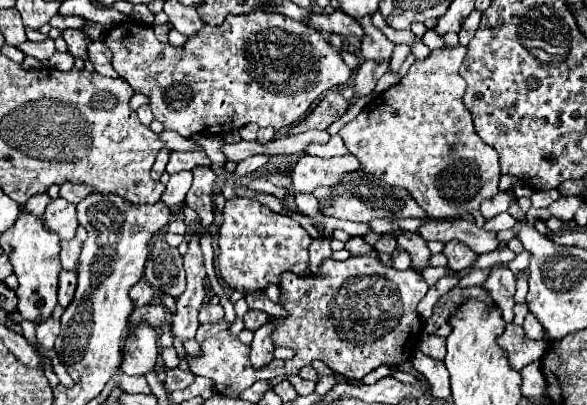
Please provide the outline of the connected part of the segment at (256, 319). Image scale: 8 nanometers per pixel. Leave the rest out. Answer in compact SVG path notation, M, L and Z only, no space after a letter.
M250 309L250 311L244 315L244 329L248 329L248 331L258 331L266 321L268 321L268 315L266 315L264 311Z

